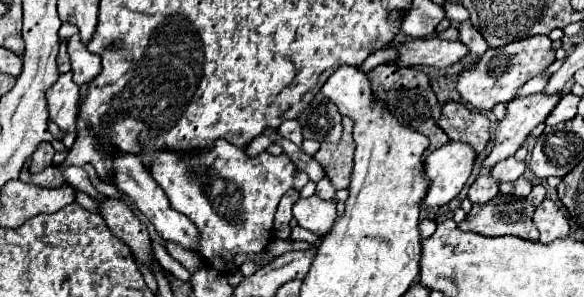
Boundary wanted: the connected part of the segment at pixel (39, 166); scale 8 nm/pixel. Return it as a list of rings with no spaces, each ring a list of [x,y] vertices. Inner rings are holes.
[[[40,143],[40,147],[36,147],[34,155],[32,155],[32,163],[30,163],[30,173],[40,173],[44,171],[48,165],[52,165],[52,155],[54,149],[50,143]]]

